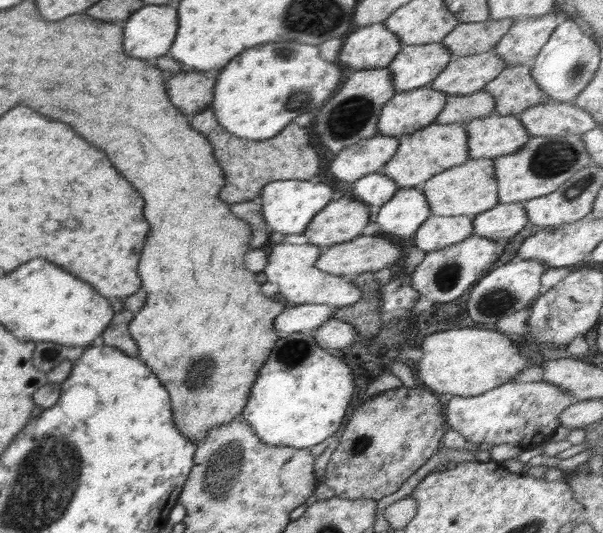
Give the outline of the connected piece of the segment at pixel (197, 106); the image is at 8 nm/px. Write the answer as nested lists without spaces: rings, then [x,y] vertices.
[[[185,69],[167,77],[165,89],[175,107],[181,109],[189,120],[199,112],[207,110],[214,99],[213,87],[218,73],[215,71],[198,72]]]

